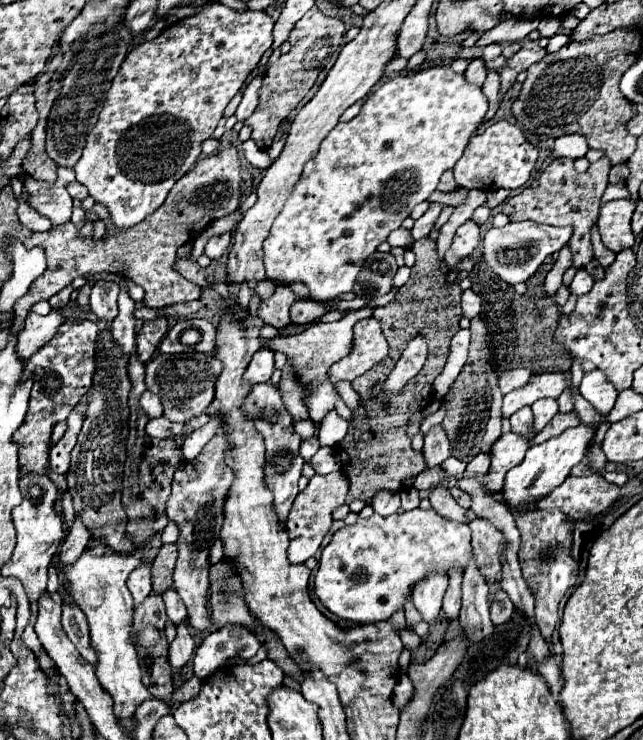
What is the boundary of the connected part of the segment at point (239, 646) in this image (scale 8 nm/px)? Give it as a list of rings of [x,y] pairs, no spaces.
[[[225,625],[223,629],[211,633],[195,653],[193,673],[199,679],[209,677],[217,667],[221,667],[231,657],[251,659],[259,649],[257,637],[243,625]]]

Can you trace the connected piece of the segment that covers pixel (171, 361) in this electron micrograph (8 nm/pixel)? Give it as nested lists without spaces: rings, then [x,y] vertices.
[[[155,355],[147,363],[147,389],[161,397],[165,407],[165,417],[171,421],[187,423],[193,415],[201,415],[215,397],[215,381],[221,373],[221,361],[213,355],[197,357],[175,357],[175,355]]]

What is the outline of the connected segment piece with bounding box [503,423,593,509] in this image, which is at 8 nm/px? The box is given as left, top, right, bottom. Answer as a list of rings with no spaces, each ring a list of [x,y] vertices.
[[[581,423],[581,425],[573,427],[573,429],[563,431],[555,439],[549,439],[549,441],[545,441],[541,445],[529,447],[523,463],[519,467],[513,467],[505,477],[503,499],[507,501],[507,505],[511,509],[525,509],[531,503],[537,503],[539,499],[551,495],[551,491],[555,487],[559,487],[569,477],[571,469],[585,457],[591,437],[593,437],[593,429],[589,425]]]

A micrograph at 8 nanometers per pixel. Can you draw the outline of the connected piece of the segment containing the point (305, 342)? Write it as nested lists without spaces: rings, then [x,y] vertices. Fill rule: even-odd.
[[[357,309],[357,311],[351,311],[349,315],[345,315],[339,321],[313,323],[313,325],[309,325],[305,331],[301,331],[297,335],[289,335],[289,337],[281,335],[281,337],[275,337],[275,339],[267,341],[265,347],[273,349],[273,351],[281,351],[291,359],[291,365],[295,369],[297,381],[305,387],[305,393],[309,393],[309,395],[305,395],[305,401],[307,401],[305,405],[309,409],[309,417],[315,423],[319,423],[325,417],[325,413],[335,407],[337,391],[327,379],[329,367],[349,355],[351,341],[353,341],[353,325],[359,319],[365,319],[365,317],[371,317],[371,315],[373,315],[373,309]]]

